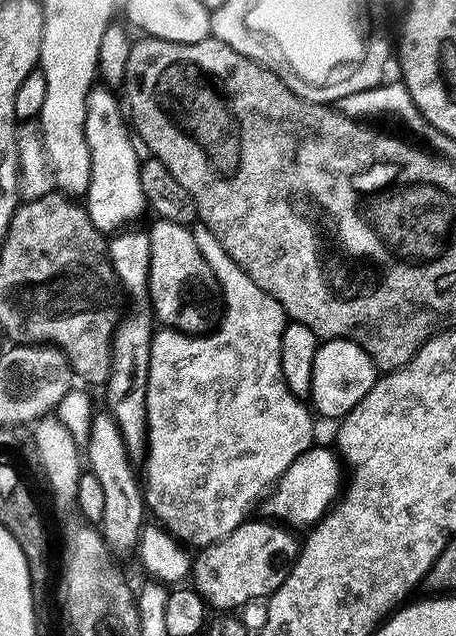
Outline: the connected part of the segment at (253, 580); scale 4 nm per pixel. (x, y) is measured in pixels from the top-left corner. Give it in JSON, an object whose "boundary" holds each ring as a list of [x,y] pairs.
{"boundary":[[[252,519],[242,524],[228,539],[207,546],[199,552],[200,557],[195,558],[192,565],[194,587],[213,610],[228,613],[250,601],[265,600],[273,596],[285,581],[285,572],[278,569],[276,562],[297,558],[299,540],[296,541],[289,528],[261,520]]]}

